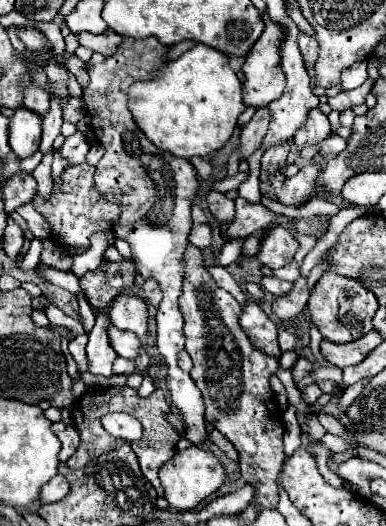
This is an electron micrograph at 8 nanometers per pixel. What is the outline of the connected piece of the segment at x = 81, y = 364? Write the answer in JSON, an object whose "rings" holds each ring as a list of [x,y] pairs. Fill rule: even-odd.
{"rings":[[[78,336],[70,342],[70,354],[74,356],[76,364],[78,364],[78,370],[80,372],[86,372],[88,370],[88,360],[86,360],[86,342],[88,342],[88,336]]]}

